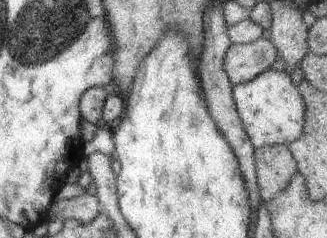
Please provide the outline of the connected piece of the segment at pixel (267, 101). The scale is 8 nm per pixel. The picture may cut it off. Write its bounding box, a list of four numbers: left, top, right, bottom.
[233,68,307,148]

